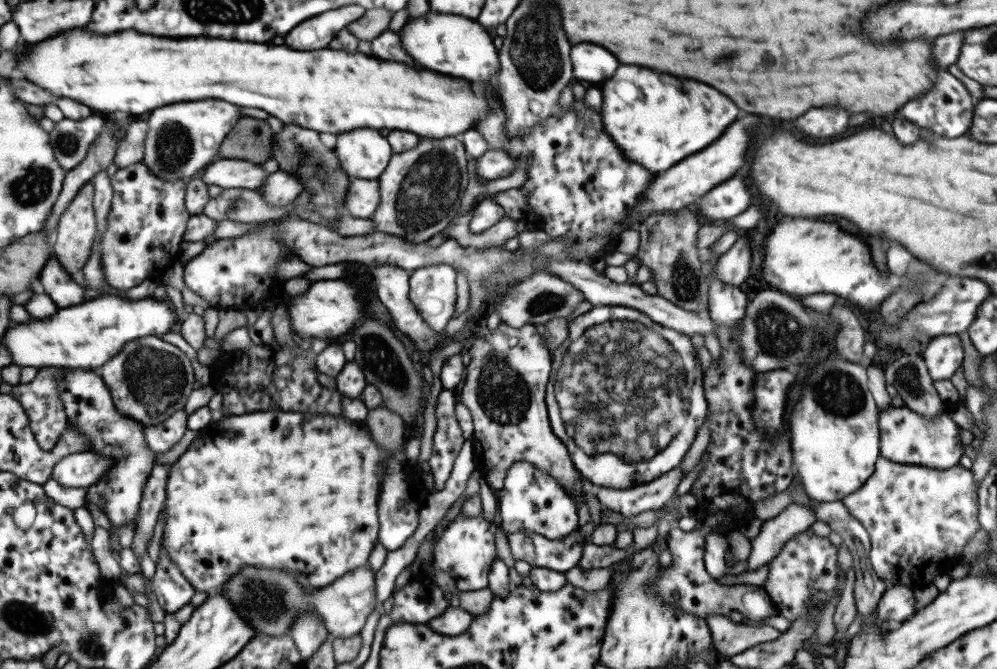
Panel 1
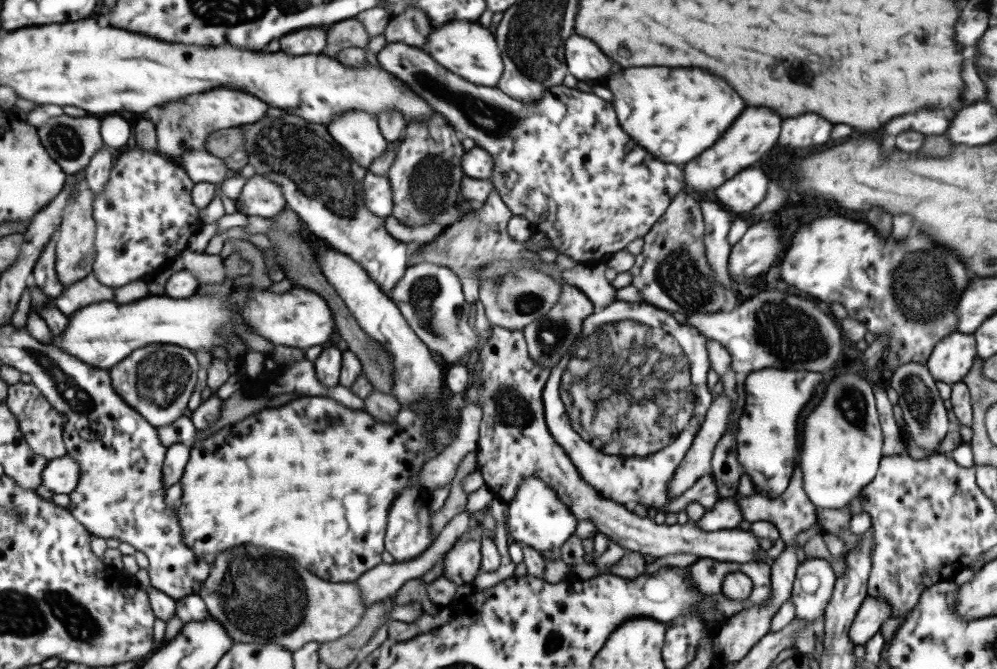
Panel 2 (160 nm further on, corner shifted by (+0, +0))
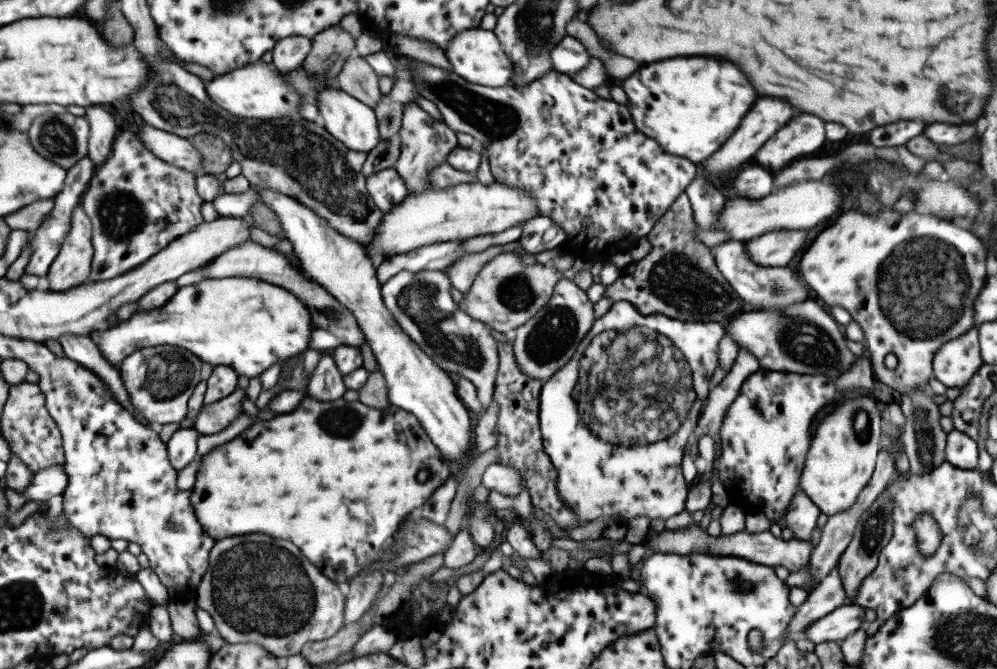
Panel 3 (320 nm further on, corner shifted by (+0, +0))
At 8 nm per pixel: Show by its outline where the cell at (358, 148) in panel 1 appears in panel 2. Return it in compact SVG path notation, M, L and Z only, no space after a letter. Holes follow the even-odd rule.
M351 109L333 115L329 126L326 126L330 137L365 170L390 143L381 136L375 120L364 110Z

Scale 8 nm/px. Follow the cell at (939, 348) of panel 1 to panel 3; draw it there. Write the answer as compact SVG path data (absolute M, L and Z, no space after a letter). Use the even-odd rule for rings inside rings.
M975 327L936 350L932 359L932 376L946 388L961 389L981 364Z

